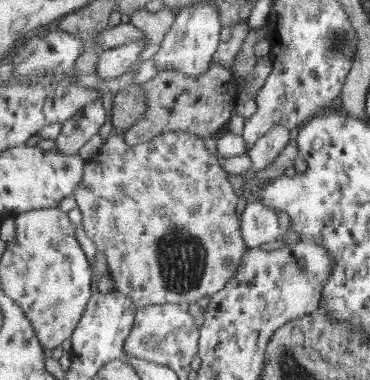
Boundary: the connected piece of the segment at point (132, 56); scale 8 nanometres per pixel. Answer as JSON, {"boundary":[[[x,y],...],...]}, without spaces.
{"boundary":[[[133,41],[121,47],[102,51],[98,62],[98,76],[100,78],[117,78],[121,74],[134,71],[138,66],[139,52],[147,46],[145,41]]]}

